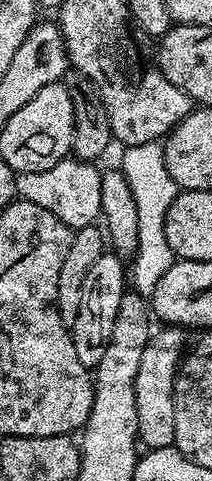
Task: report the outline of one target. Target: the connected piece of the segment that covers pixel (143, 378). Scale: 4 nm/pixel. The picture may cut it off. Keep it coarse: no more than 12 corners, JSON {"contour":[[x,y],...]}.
{"contour":[[176,326],[154,331],[135,382],[137,438],[175,438],[173,387],[186,351]]}

